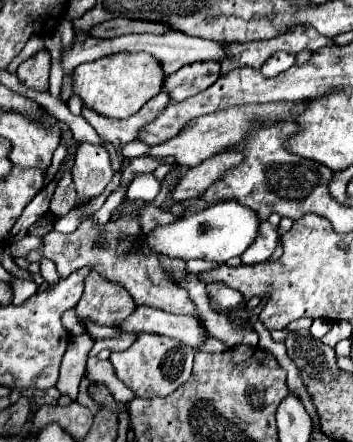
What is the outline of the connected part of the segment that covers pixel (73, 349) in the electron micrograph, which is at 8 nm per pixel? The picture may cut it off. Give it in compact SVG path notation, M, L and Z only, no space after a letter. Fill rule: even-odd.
M89 333L77 335L71 339L63 356L57 389L63 395L69 395L73 401L77 399L81 379L86 370L88 353L95 345L95 339Z

